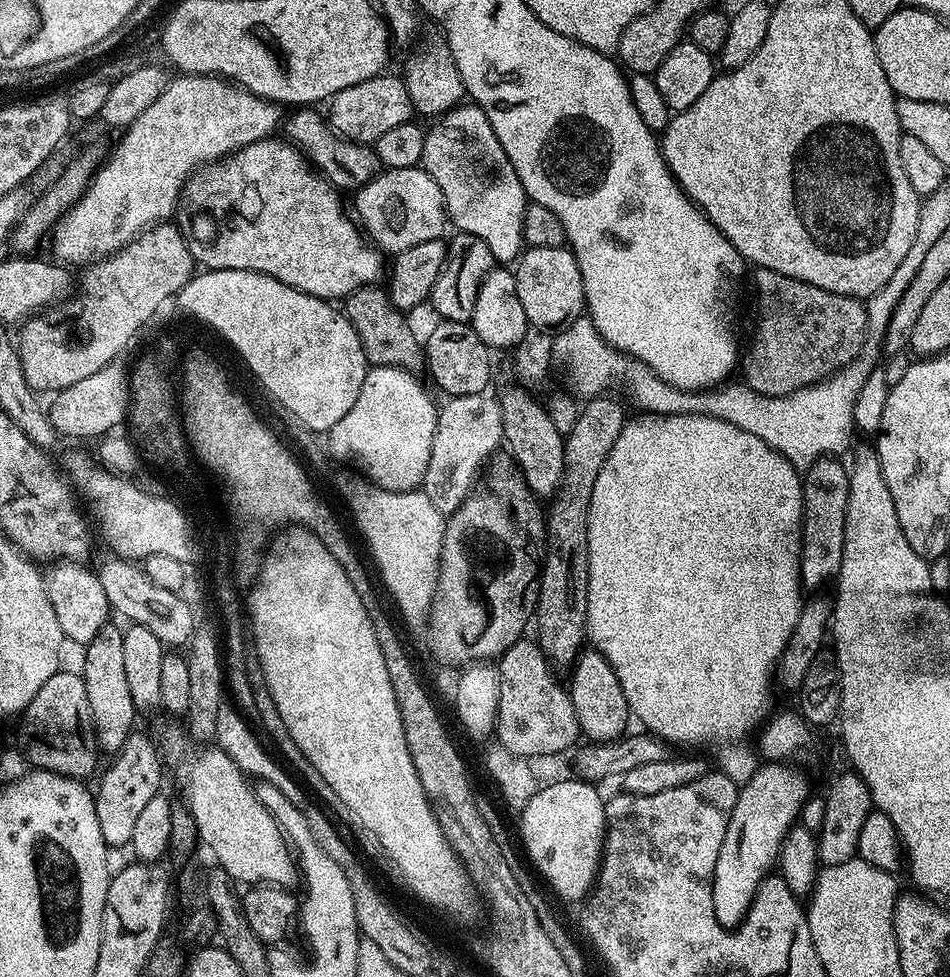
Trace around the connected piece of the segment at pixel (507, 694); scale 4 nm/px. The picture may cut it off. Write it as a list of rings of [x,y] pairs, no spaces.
[[[521,638],[506,650],[498,660],[500,685],[498,686],[498,710],[496,711],[495,739],[511,754],[535,758],[534,756],[552,756],[555,752],[564,752],[576,739],[581,739],[580,723],[574,714],[572,699],[568,697],[565,685],[556,681],[557,673],[537,641]]]

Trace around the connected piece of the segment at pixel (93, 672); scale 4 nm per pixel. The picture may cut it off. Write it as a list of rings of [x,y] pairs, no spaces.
[[[109,622],[94,634],[94,638],[83,649],[84,668],[82,675],[86,684],[86,693],[89,698],[92,724],[96,732],[96,743],[99,751],[106,754],[115,754],[120,751],[126,738],[134,731],[132,724],[138,719],[134,702],[130,698],[130,689],[126,683],[126,669],[124,665],[122,638],[124,628]]]

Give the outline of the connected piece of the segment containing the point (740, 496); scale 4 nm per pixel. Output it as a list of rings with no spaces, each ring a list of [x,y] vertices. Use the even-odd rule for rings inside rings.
[[[647,414],[637,415],[637,420],[629,419],[625,423],[622,434],[618,434],[618,442],[614,442],[614,450],[606,458],[602,470],[598,470],[598,478],[594,483],[593,497],[590,498],[589,518],[588,518],[588,570],[589,570],[589,602],[588,602],[588,623],[587,639],[595,651],[600,652],[610,662],[614,674],[618,674],[618,682],[622,686],[622,694],[626,694],[628,711],[633,717],[636,716],[645,724],[643,726],[653,736],[659,736],[673,746],[679,744],[713,744],[714,747],[720,748],[716,752],[716,760],[719,771],[725,776],[731,778],[737,786],[742,786],[753,774],[758,767],[758,756],[751,748],[740,744],[748,735],[755,733],[757,729],[768,720],[772,707],[772,688],[774,684],[774,673],[777,671],[780,656],[786,650],[786,642],[790,642],[790,634],[794,634],[794,626],[798,626],[798,618],[802,607],[800,592],[802,585],[800,583],[800,543],[804,537],[804,481],[801,473],[795,466],[782,454],[778,454],[762,438],[754,438],[754,434],[746,434],[738,426],[734,426],[720,418],[713,416],[691,416],[684,414],[682,416],[650,416]]]

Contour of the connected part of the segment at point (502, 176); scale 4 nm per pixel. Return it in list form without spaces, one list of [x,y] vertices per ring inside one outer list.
[[[471,102],[461,103],[459,106],[452,109],[450,112],[445,112],[442,119],[430,128],[430,134],[425,135],[424,145],[422,146],[422,158],[420,164],[425,172],[430,174],[430,178],[434,178],[434,182],[438,182],[438,190],[442,190],[444,195],[444,211],[447,219],[450,221],[451,227],[456,232],[465,232],[466,234],[474,234],[474,238],[482,238],[482,242],[486,242],[486,246],[490,246],[490,254],[493,261],[499,262],[501,265],[508,266],[513,263],[519,257],[522,249],[525,247],[524,235],[522,234],[522,218],[524,217],[524,211],[528,205],[529,198],[524,192],[522,182],[518,182],[518,174],[514,170],[514,166],[510,166],[510,158],[506,158],[506,150],[502,150],[502,142],[498,142],[498,138],[494,134],[494,130],[490,126],[490,122],[486,118],[486,114],[477,108],[475,104]]]

